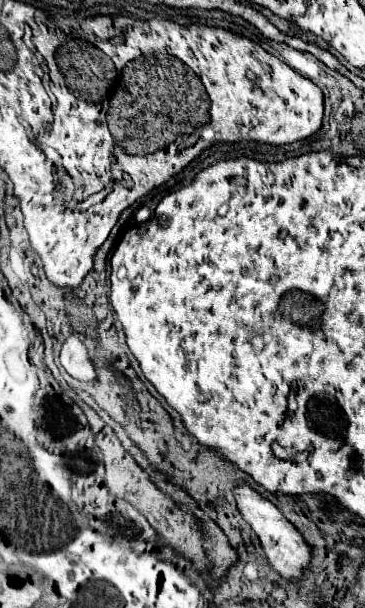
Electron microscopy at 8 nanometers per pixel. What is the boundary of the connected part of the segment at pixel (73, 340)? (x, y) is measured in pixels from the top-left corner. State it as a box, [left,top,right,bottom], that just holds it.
[61,337,97,383]

